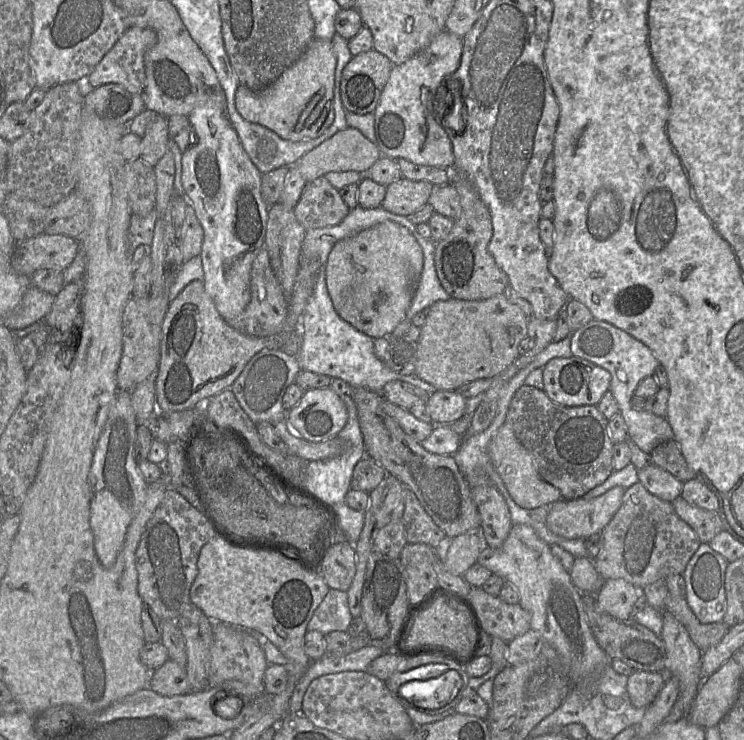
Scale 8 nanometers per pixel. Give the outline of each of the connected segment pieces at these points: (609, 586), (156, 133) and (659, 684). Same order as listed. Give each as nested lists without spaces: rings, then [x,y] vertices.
[[[608,579],[595,594],[596,606],[619,620],[627,620],[639,592],[639,588],[624,579]]]
[[[156,115],[147,125],[140,142],[140,159],[154,167],[169,149],[167,118]]]
[[[633,671],[627,680],[627,693],[636,708],[647,708],[658,696],[666,681],[665,673]]]

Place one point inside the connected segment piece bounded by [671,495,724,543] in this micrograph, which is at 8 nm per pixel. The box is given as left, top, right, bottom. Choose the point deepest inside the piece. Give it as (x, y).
(707, 524)

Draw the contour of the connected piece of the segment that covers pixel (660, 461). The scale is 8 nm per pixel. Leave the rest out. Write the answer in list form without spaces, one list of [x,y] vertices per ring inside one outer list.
[[[674,439],[655,447],[650,457],[653,464],[667,470],[683,483],[695,477],[695,473],[689,468],[678,443]]]

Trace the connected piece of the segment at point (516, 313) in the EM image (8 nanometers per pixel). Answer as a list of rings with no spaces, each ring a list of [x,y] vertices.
[[[505,294],[485,300],[450,298],[447,301],[437,301],[430,307],[426,321],[420,329],[415,374],[433,385],[437,391],[456,391],[469,382],[494,378],[519,357],[518,347],[528,336],[528,322],[529,319],[521,308],[510,303]]]

